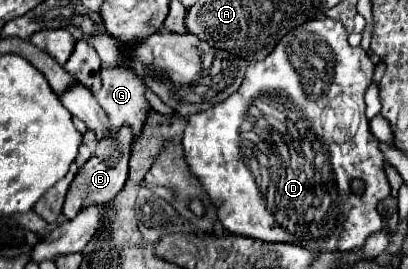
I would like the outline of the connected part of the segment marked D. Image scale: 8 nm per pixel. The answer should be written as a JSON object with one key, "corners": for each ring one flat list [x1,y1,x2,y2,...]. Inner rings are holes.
{"corners":[[311,19,303,23,301,27,287,33,275,49,263,59,263,61,251,61,247,67,247,75,241,83,241,87,227,97,223,103,213,105,209,111,197,113,189,117,189,123,183,133,183,149,185,149,185,161,195,177,199,177,209,191,211,199,219,207,219,219,233,235,245,235,269,243,293,243,301,247,309,247,311,251,351,251,355,247,361,247,365,239,377,231,383,229,383,219,377,211,377,203,381,199,389,197,389,181,385,175,385,159,379,151,379,141,369,131,369,121,365,117,365,91,371,85,373,77,373,61,367,57,367,53,361,47,351,47,347,43,347,31,337,19],[363,179,365,191,363,195,355,195,351,191,351,181]]}

